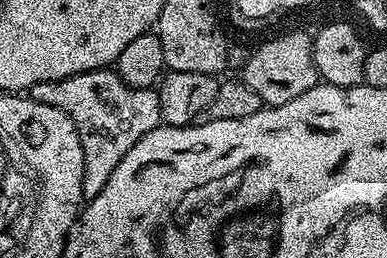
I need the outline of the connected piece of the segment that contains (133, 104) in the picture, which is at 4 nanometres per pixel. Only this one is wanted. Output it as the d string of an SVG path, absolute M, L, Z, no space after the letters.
M114 68L89 70L64 80L41 82L30 89L28 96L40 104L60 108L60 112L67 114L76 126L80 148L84 148L82 197L86 200L100 196L100 188L108 184L108 176L116 172L116 164L128 156L132 144L136 144L140 136L148 136L148 132L163 125L157 89L132 88L124 84Z

